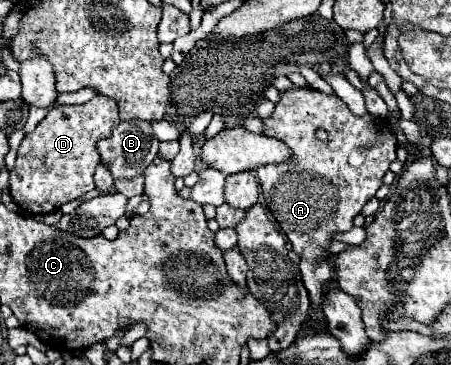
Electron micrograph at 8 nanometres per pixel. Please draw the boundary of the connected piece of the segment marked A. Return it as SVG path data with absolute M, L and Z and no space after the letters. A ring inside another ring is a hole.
M292 87L288 91L280 93L280 101L274 107L272 117L262 119L264 123L264 135L274 137L282 143L286 143L292 151L290 161L284 165L260 165L256 169L256 179L260 183L264 201L268 209L272 211L274 219L278 221L280 229L292 243L292 249L300 255L300 271L302 271L302 281L310 293L310 301L314 309L320 313L322 311L322 299L326 295L326 289L330 289L332 283L332 259L322 259L324 249L332 243L332 235L340 231L350 231L354 227L354 217L362 211L362 207L374 197L374 193L382 185L382 177L388 171L390 163L396 159L396 135L390 123L382 117L366 115L358 117L350 113L348 105L334 97L326 95L322 91L316 91L312 87ZM316 129L324 129L328 133L328 141L320 141L316 137Z

